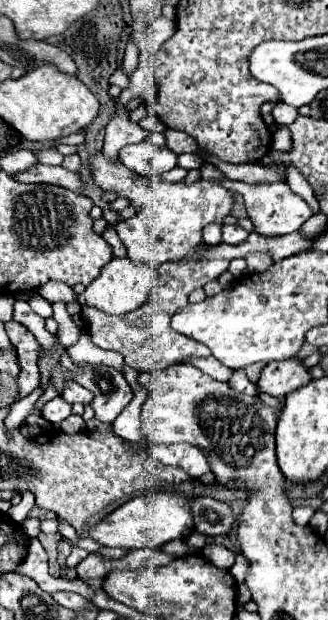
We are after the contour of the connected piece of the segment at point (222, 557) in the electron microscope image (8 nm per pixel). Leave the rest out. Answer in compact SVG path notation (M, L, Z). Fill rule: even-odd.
M207 543L203 547L203 555L213 565L217 565L221 569L229 569L233 565L233 561L235 561L235 553L231 549L227 549L225 545L221 545L221 543Z

